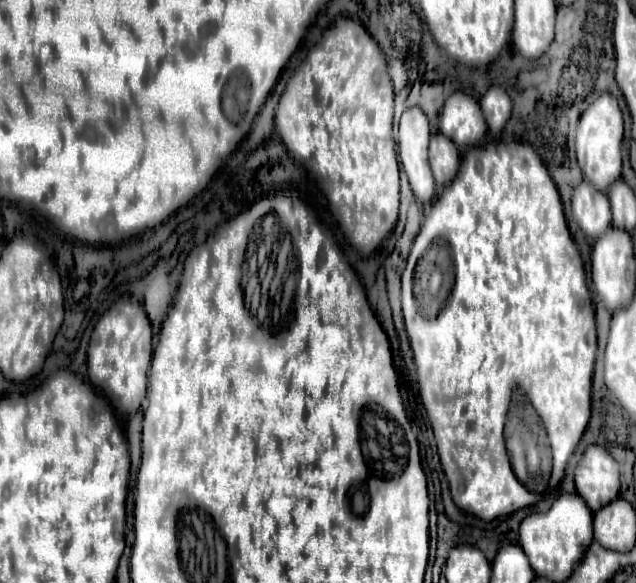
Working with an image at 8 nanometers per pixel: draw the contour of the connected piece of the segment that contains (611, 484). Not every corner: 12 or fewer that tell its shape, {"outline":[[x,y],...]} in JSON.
{"outline":[[588,445],[576,465],[576,493],[592,511],[618,497],[616,459]]}

